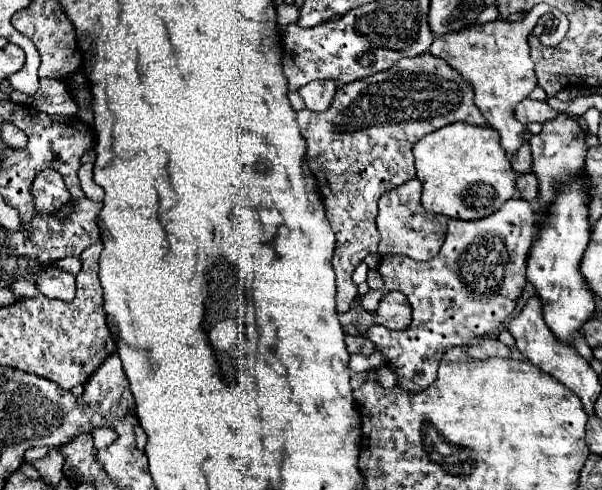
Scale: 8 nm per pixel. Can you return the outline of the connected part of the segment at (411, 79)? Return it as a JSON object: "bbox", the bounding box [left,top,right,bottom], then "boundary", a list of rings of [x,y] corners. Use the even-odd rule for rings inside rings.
{"bbox":[298,53,486,311],"boundary":[[[428,53],[412,59],[400,59],[394,67],[386,71],[338,87],[330,107],[322,113],[308,109],[298,111],[298,125],[302,129],[302,137],[306,139],[306,161],[318,181],[320,195],[326,207],[326,217],[336,235],[332,267],[336,273],[338,311],[348,311],[352,299],[358,295],[358,287],[352,281],[354,269],[366,255],[376,253],[380,241],[374,223],[378,199],[382,197],[382,193],[416,177],[412,145],[420,141],[420,137],[456,121],[464,121],[470,125],[486,125],[484,117],[474,105],[472,87],[468,87],[468,83],[464,83],[464,79],[460,79],[460,75],[456,75],[456,71],[448,67],[448,63]]]}

